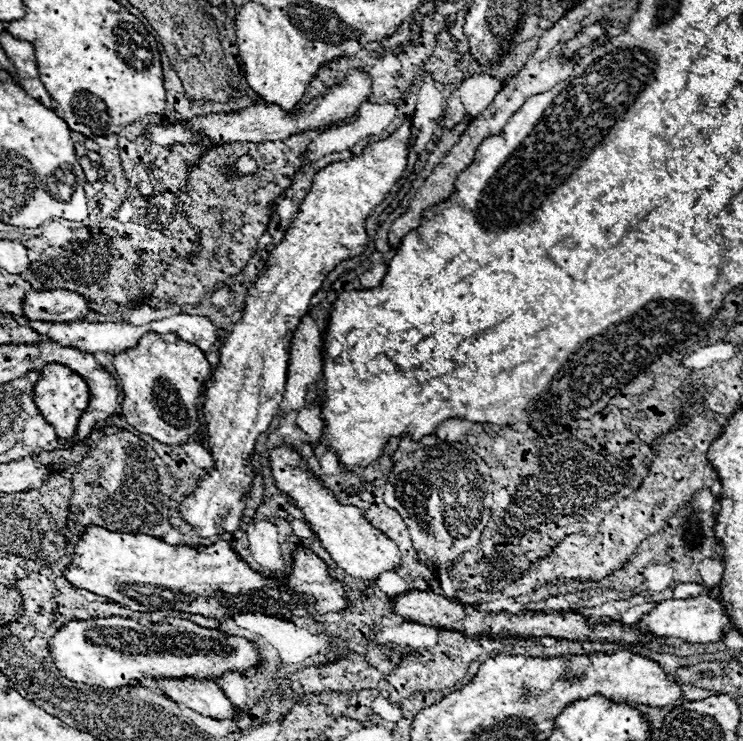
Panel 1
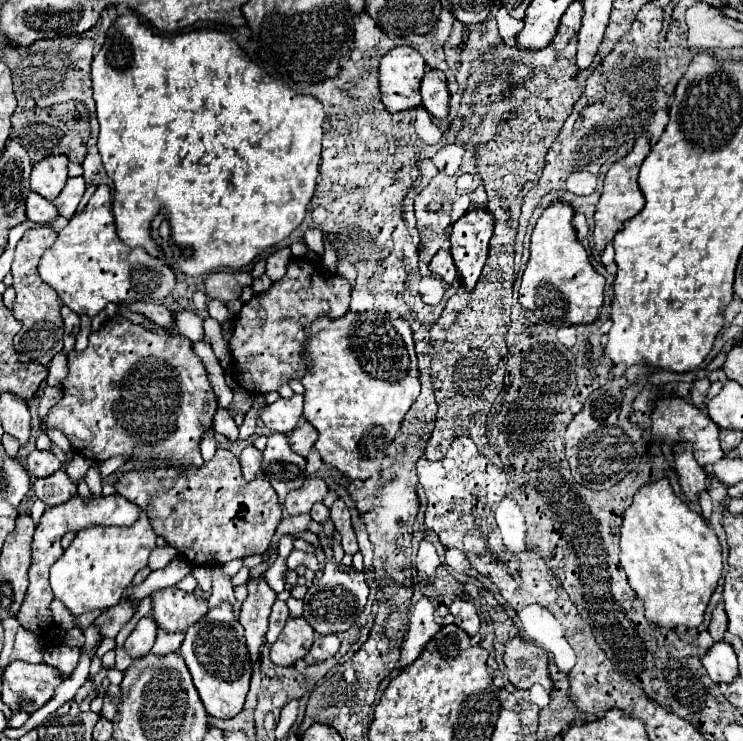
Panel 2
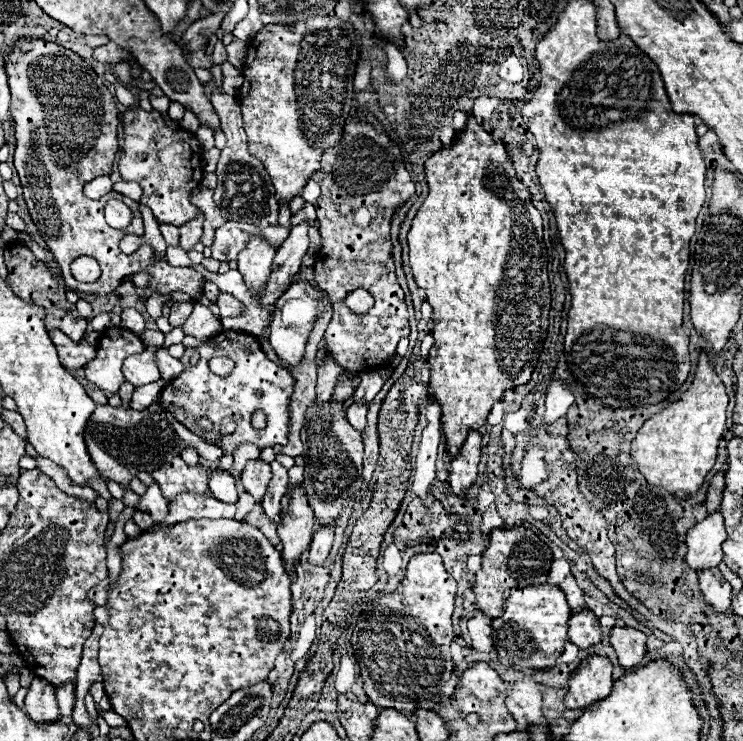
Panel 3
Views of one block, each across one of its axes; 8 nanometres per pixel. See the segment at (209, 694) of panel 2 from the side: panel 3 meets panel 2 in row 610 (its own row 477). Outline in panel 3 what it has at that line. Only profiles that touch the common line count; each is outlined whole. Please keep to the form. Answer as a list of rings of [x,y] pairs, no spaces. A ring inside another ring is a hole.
[[[212,470],[212,476],[208,478],[210,482],[210,492],[212,492],[212,496],[216,498],[216,500],[220,500],[220,502],[226,502],[226,504],[236,504],[238,502],[238,484],[236,484],[236,480],[228,474],[228,472],[224,472],[224,470]]]

